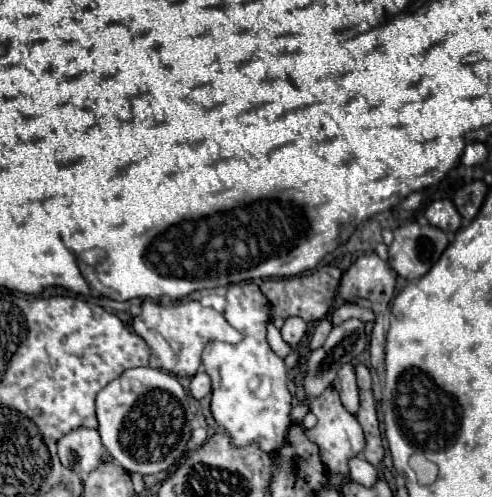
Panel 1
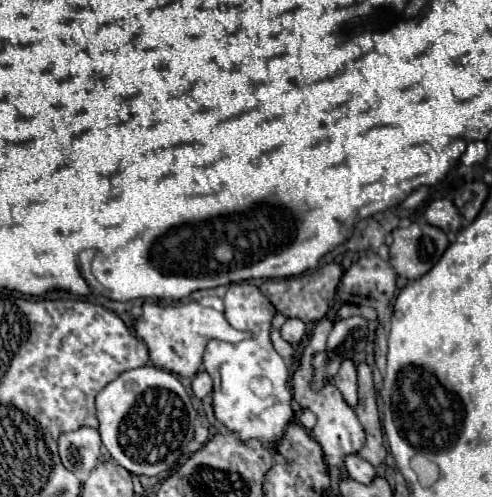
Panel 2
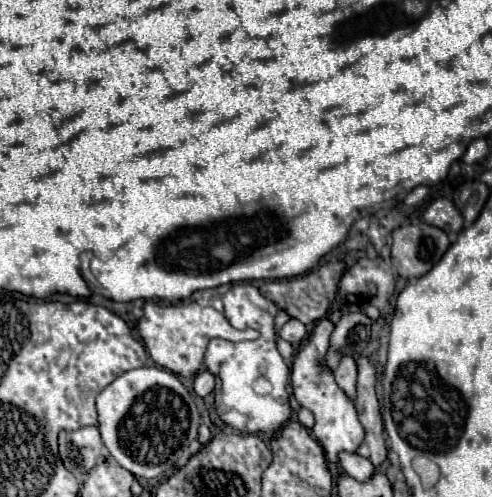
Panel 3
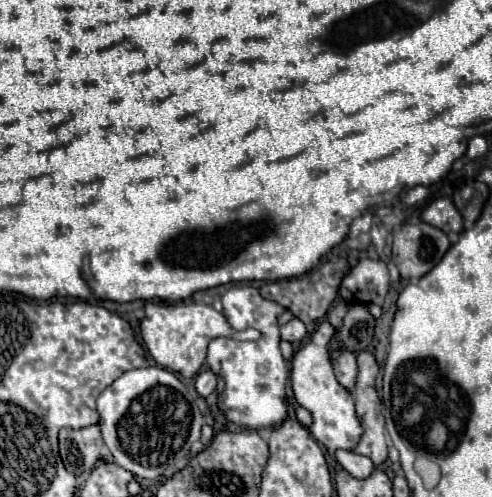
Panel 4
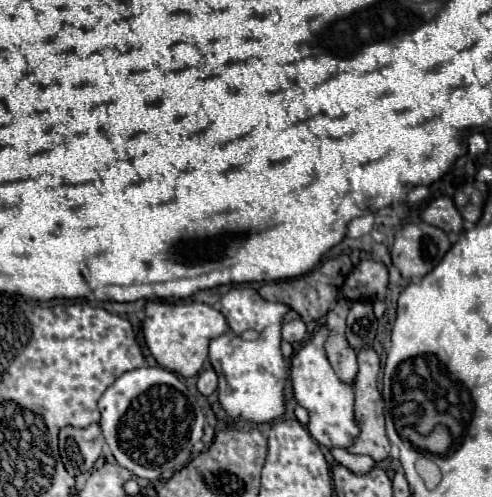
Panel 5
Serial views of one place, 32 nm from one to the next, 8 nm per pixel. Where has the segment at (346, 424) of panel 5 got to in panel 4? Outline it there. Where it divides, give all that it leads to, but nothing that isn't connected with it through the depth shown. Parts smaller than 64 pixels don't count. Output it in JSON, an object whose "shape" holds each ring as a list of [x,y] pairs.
{"shape":[[[324,322],[314,332],[312,340],[296,352],[296,356],[292,360],[292,376],[290,378],[292,378],[296,402],[312,414],[312,424],[308,428],[310,434],[314,436],[314,440],[318,444],[326,446],[326,450],[330,454],[334,454],[338,448],[352,450],[362,436],[362,428],[360,428],[360,422],[354,412],[352,392],[348,388],[344,388],[332,372],[332,366],[330,366],[330,360],[326,354],[328,338],[330,338],[330,330],[328,330],[328,324]]]}

